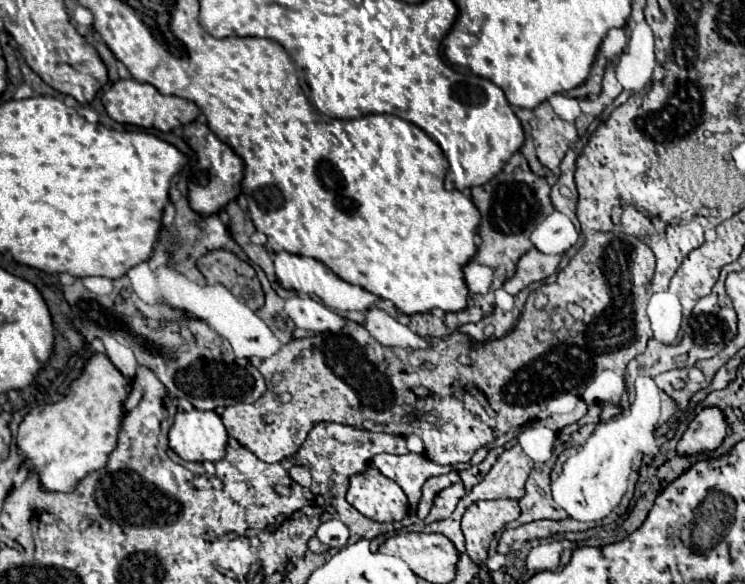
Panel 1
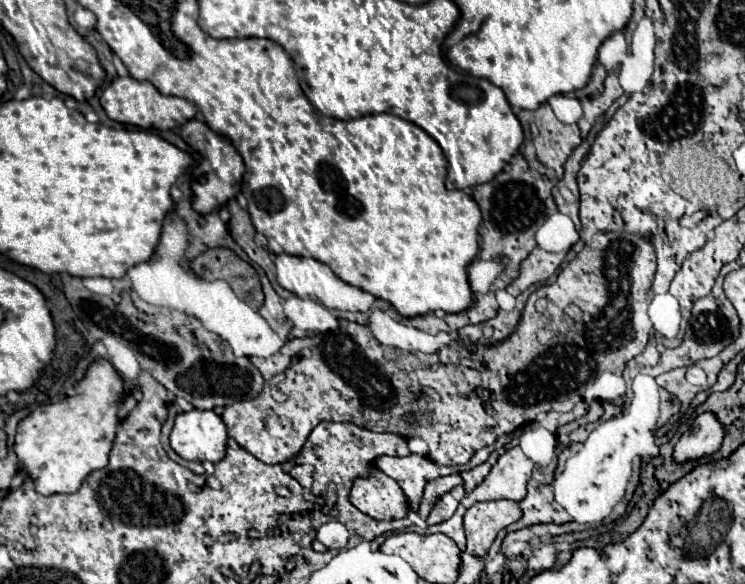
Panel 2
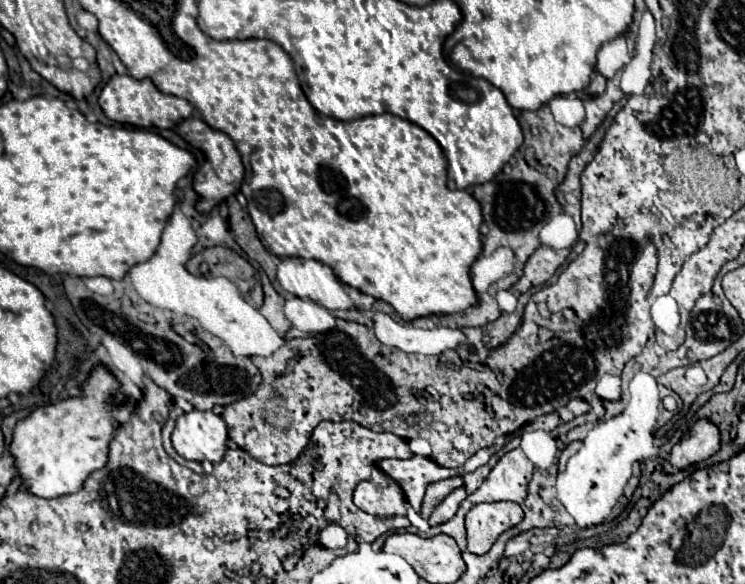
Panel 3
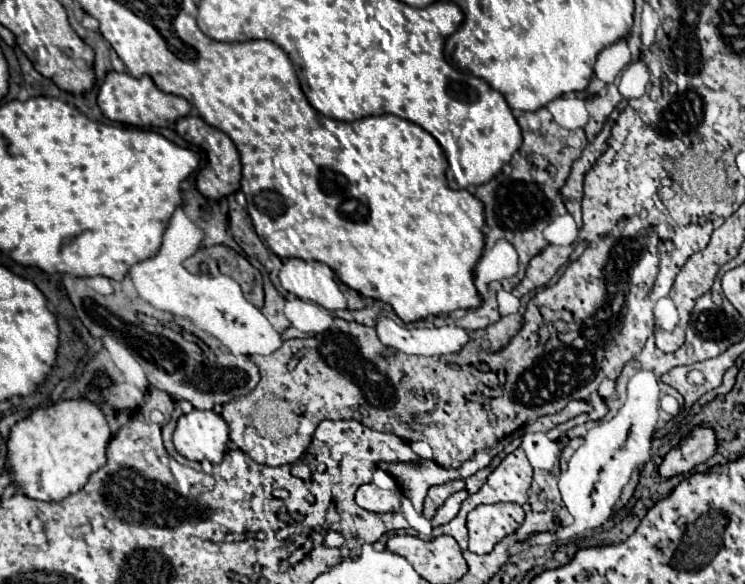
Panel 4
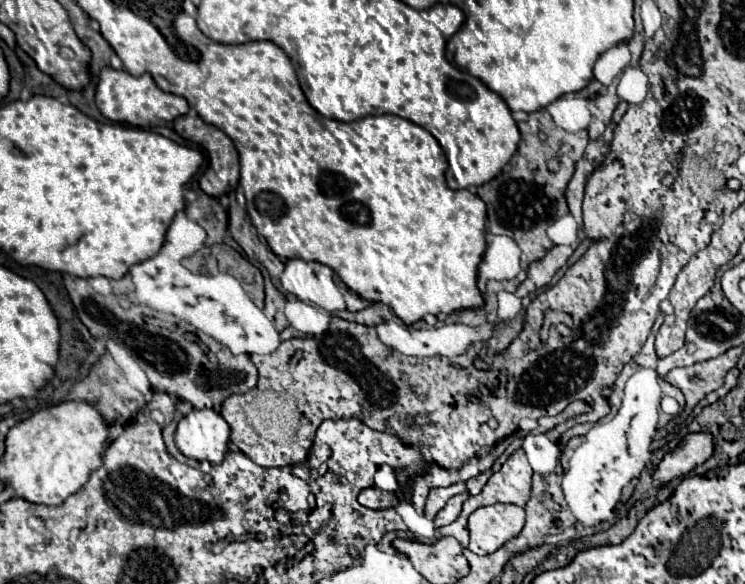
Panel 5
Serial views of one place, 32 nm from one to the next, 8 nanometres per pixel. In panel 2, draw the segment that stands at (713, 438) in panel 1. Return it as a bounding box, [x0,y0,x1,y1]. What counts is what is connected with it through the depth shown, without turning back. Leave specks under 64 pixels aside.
[672,412,724,464]

